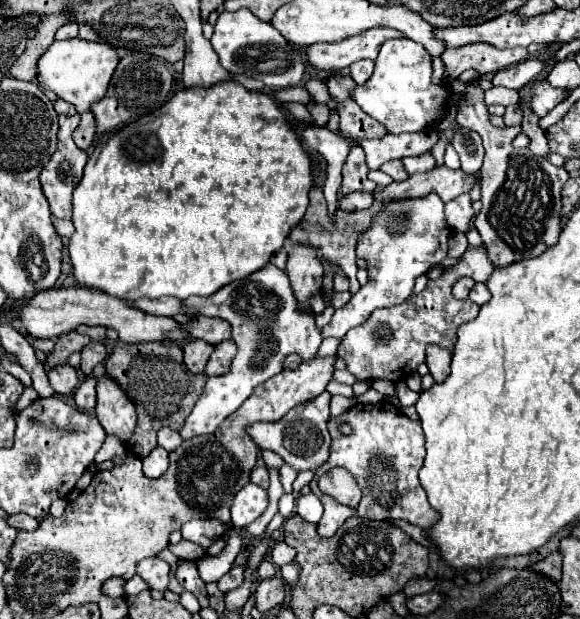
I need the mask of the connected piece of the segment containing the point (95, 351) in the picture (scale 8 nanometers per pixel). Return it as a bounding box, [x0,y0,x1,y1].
[79,342,107,376]

